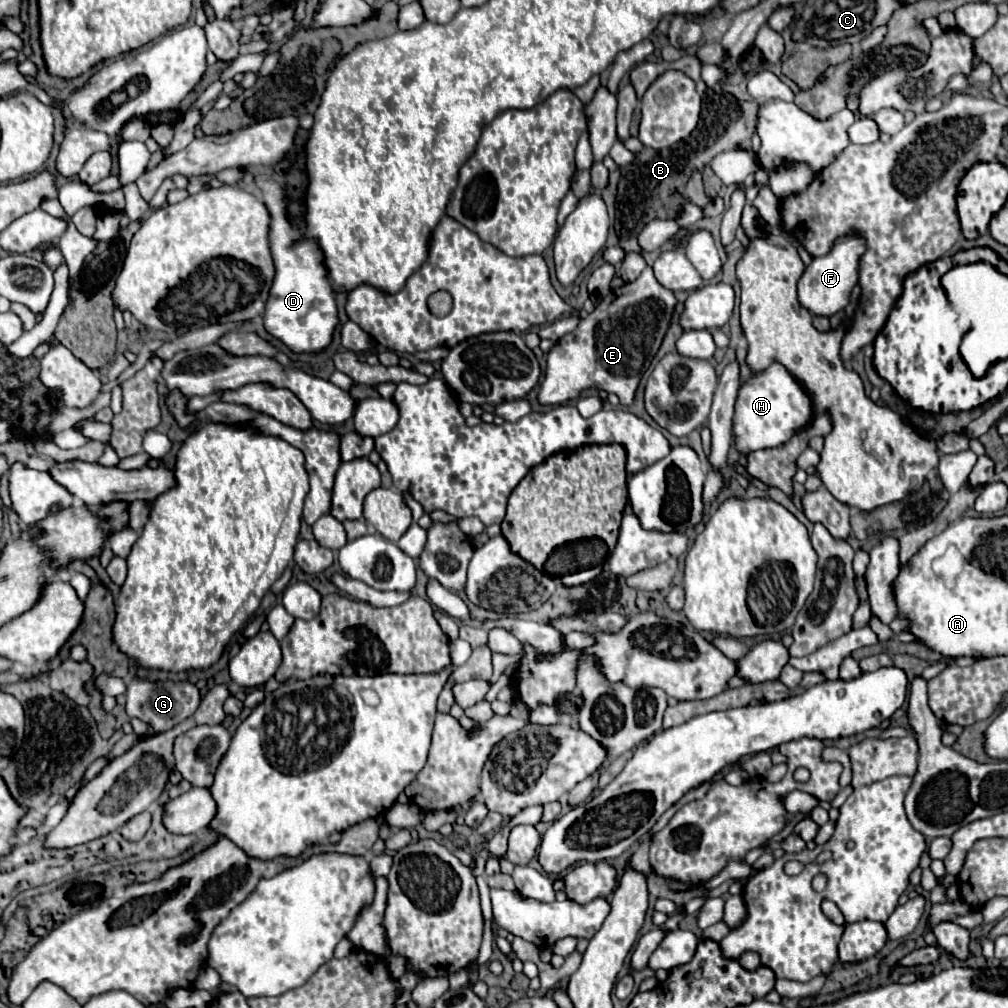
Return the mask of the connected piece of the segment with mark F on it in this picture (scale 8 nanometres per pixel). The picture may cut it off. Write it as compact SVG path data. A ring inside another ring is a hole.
M849 234L835 242L833 250L825 256L813 256L811 264L805 268L803 276L799 278L799 302L815 316L827 316L841 312L849 304L849 296L853 286L857 284L857 268L859 256L865 252L863 238Z

